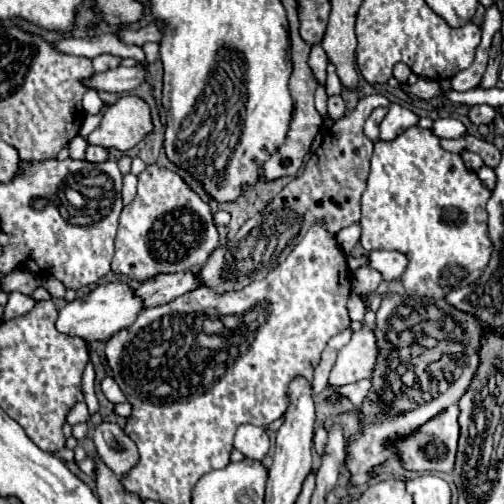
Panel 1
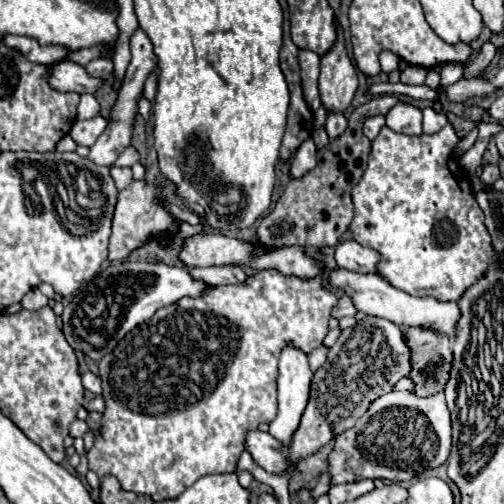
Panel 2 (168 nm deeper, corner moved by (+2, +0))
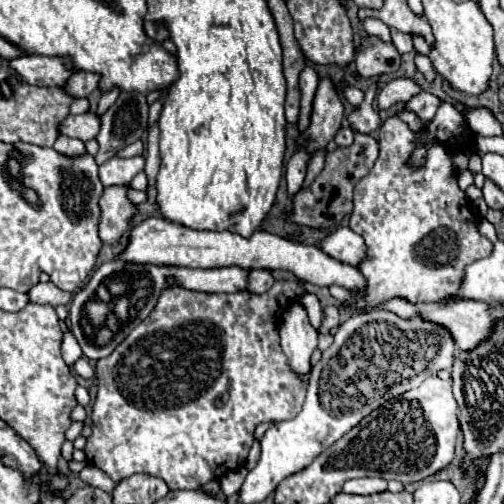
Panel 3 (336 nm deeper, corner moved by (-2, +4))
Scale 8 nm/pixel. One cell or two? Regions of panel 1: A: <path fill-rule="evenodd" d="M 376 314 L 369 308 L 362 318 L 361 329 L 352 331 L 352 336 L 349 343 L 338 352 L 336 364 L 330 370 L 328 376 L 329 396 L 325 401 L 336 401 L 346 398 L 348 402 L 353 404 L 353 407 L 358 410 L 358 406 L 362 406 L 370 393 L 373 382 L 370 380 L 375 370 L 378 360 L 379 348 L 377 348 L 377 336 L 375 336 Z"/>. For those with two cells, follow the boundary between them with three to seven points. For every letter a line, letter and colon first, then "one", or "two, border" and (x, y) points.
A: two, border (369, 379), (362, 379), (342, 386), (338, 391), (345, 397)

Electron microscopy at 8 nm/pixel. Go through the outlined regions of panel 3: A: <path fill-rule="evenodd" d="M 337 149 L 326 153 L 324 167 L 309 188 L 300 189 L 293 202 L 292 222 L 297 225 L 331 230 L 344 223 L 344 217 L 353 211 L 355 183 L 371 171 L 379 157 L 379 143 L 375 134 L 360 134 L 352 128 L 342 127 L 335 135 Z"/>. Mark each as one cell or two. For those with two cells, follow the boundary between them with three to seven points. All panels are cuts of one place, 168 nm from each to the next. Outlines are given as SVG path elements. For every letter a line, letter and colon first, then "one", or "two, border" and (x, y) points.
A: two, border (354, 131), (351, 145), (337, 147)

